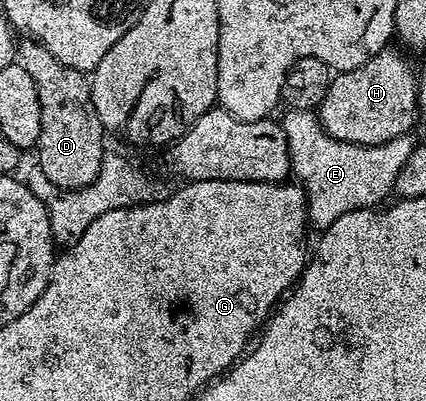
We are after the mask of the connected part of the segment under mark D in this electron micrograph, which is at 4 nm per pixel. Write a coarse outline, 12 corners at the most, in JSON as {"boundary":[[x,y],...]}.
{"boundary":[[33,40],[40,95],[36,157],[58,190],[92,184],[104,131],[90,78]]}

